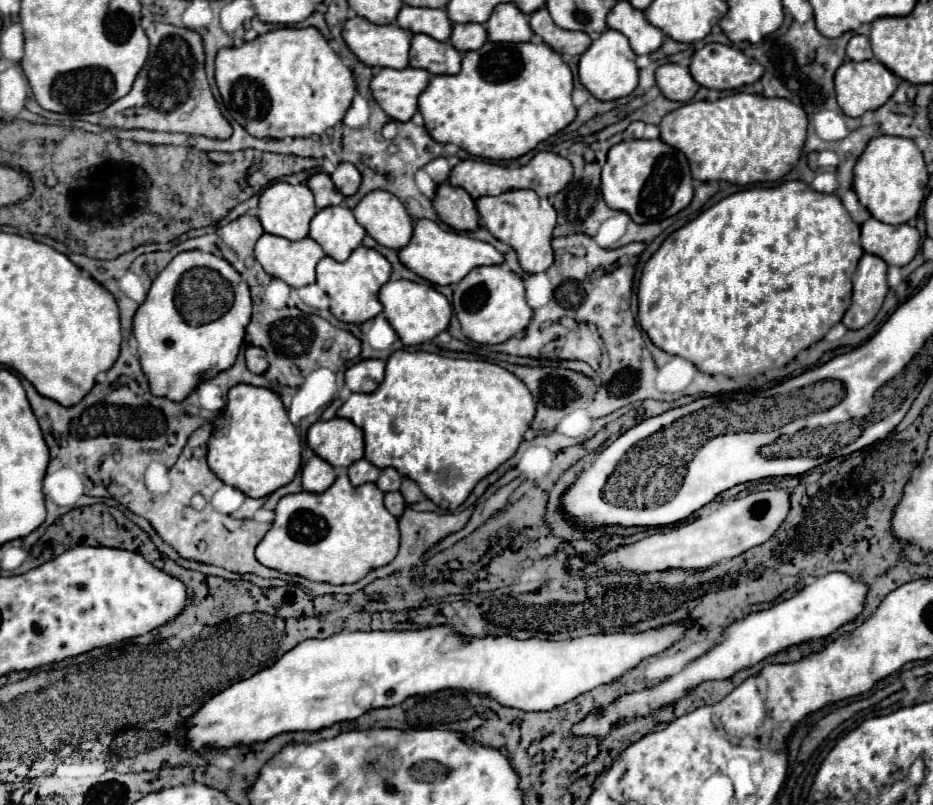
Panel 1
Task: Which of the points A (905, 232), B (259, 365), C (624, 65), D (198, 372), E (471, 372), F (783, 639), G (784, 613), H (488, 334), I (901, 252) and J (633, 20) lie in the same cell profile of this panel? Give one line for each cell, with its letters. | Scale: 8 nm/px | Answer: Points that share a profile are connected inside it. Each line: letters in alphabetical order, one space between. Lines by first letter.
A I
B
C
D
E
F G
H
J

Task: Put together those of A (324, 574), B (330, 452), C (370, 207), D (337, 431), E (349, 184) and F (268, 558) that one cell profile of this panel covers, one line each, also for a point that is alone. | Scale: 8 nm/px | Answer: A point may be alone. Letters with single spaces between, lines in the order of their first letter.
A F
B D
C
E

